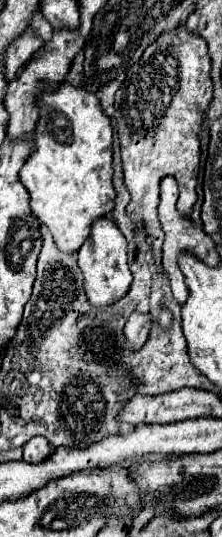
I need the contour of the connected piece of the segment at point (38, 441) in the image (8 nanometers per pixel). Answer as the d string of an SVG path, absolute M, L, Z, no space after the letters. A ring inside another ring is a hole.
M35 436L35 438L31 438L23 446L23 460L25 462L31 462L31 464L37 464L37 462L45 460L51 454L51 450L53 450L53 446L47 442L47 438Z

